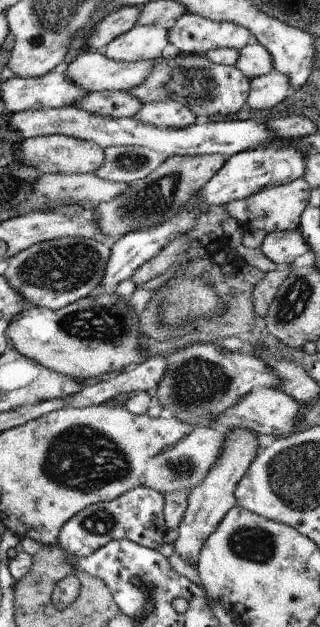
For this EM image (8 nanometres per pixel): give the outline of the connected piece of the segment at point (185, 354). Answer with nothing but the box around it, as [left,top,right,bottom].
[152,344,277,426]

